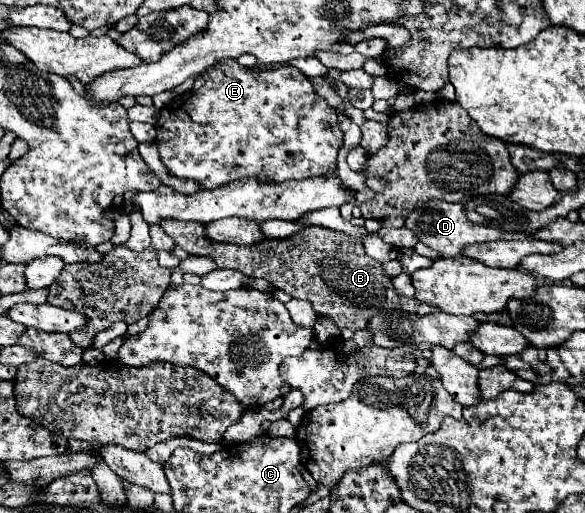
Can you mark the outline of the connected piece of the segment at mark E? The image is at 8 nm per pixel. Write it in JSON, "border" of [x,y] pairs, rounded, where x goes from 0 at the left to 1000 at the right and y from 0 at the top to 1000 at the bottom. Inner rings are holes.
{"border":[[[386,117],[352,136],[345,152],[352,164],[342,175],[297,191],[274,214],[267,238],[270,300],[294,343],[325,347],[345,366],[373,366],[414,347],[441,347],[451,355],[537,347],[574,327],[574,300],[588,269],[578,250],[578,226],[561,199],[537,179],[513,136],[482,129],[475,136],[427,140],[403,117]]]}

